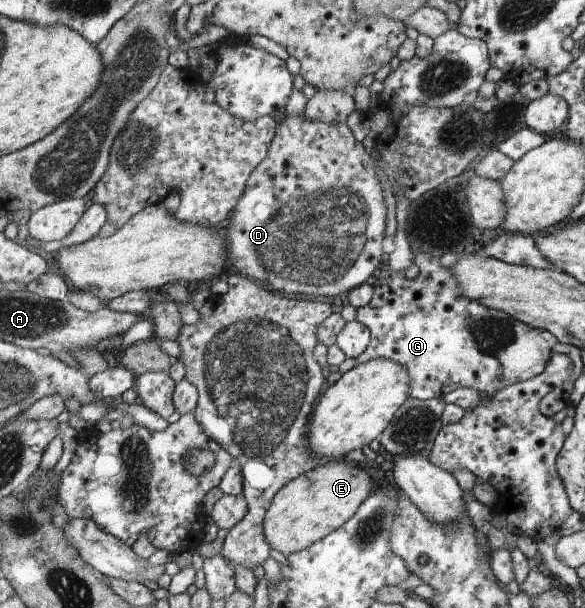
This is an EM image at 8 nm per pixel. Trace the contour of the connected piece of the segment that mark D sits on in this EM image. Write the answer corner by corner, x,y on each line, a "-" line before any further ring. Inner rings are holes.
303,114
291,115
291,117
286,117
285,121
279,122
277,135
265,161
253,172
241,201
232,213
231,219
225,224
225,235
227,235
227,241
229,241
227,243
227,255
229,255
227,272
247,275
253,281
267,286
273,291
303,293
303,295
311,298
321,297
322,299
324,299
323,297
337,297
337,295
346,297
356,287
361,287
367,282
373,282
375,278
373,273
383,263
383,255
387,255
385,249
383,249
383,237
385,237
385,231
387,231
387,217
389,217
389,209
387,209
387,201
385,201
385,195
383,195
381,179
377,175
375,161
371,159
371,155
363,147
363,143
359,143
355,139
355,134
351,131
348,122
329,125
327,122
319,123
319,121
305,119

